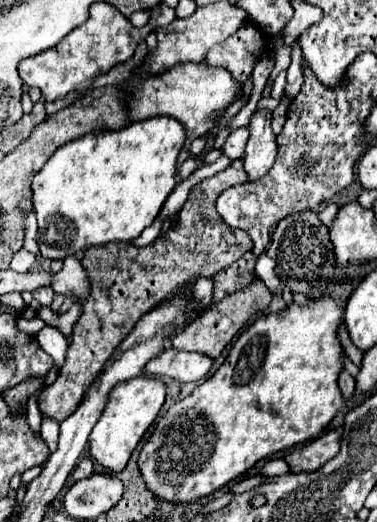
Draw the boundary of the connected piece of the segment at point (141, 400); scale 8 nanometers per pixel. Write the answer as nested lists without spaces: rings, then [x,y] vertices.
[[[139,376],[139,378],[127,380],[123,384],[117,384],[109,396],[109,402],[107,402],[107,408],[105,408],[101,420],[95,424],[95,428],[89,436],[91,458],[97,464],[101,464],[113,472],[121,472],[127,466],[127,460],[129,460],[131,452],[135,450],[135,446],[139,444],[139,440],[147,432],[147,428],[153,424],[153,420],[157,418],[163,404],[165,404],[165,384],[159,378]]]

